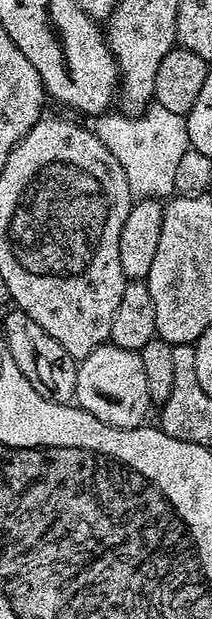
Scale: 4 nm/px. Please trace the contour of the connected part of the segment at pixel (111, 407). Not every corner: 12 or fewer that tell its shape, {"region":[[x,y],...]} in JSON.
{"region":[[97,346],[78,362],[74,402],[112,428],[152,403],[141,353]]}

